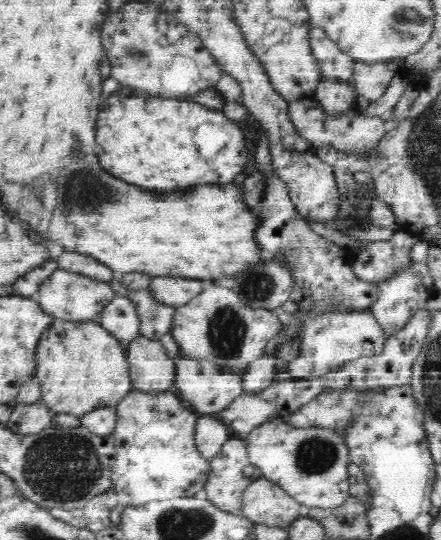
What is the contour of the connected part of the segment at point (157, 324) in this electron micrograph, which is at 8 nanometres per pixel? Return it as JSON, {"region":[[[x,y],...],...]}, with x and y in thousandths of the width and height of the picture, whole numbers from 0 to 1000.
{"region":[[[274,507],[259,509],[243,522],[259,544],[272,546],[299,565],[313,587],[315,615],[336,626],[361,630],[372,619],[388,615],[399,569],[383,567],[349,552],[338,533],[295,537],[272,517]]]}

